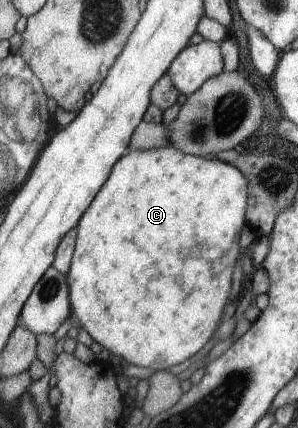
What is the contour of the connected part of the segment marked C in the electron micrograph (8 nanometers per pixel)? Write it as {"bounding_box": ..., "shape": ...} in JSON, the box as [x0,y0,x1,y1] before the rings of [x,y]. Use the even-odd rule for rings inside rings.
{"bounding_box":[66,146,249,371],"shape":[[[168,146],[153,150],[129,151],[113,167],[108,181],[101,187],[100,193],[90,203],[84,217],[77,225],[77,245],[73,253],[73,261],[66,274],[69,282],[70,303],[73,304],[73,317],[79,321],[81,327],[86,329],[93,341],[106,347],[110,353],[120,355],[127,363],[148,367],[152,371],[160,371],[172,368],[172,365],[198,353],[212,337],[214,329],[218,327],[218,321],[222,317],[224,305],[228,301],[230,283],[232,283],[232,271],[234,263],[240,255],[238,235],[242,228],[248,224],[246,210],[249,207],[249,180],[233,164],[218,161],[215,157],[194,157],[178,149]]]}

